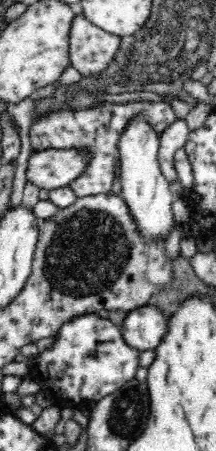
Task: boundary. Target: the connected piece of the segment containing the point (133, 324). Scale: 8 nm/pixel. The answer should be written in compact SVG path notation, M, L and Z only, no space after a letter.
M140 306L127 312L120 328L124 341L140 351L154 350L166 333L167 317L160 309Z

